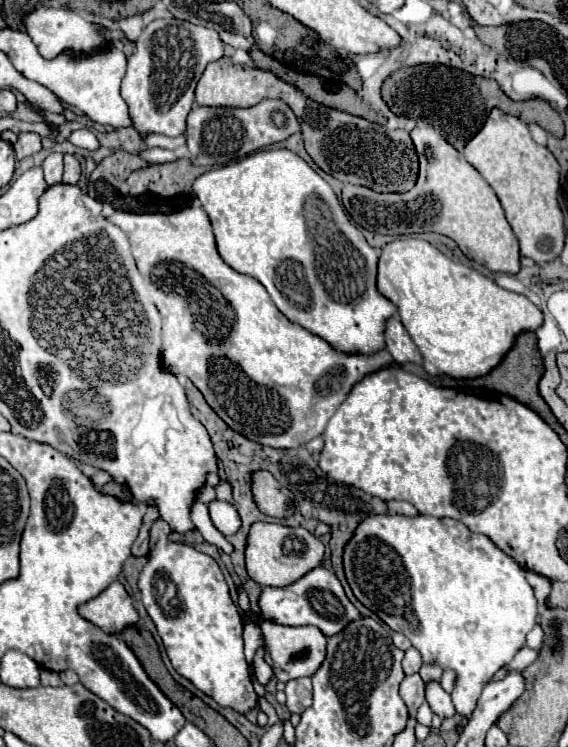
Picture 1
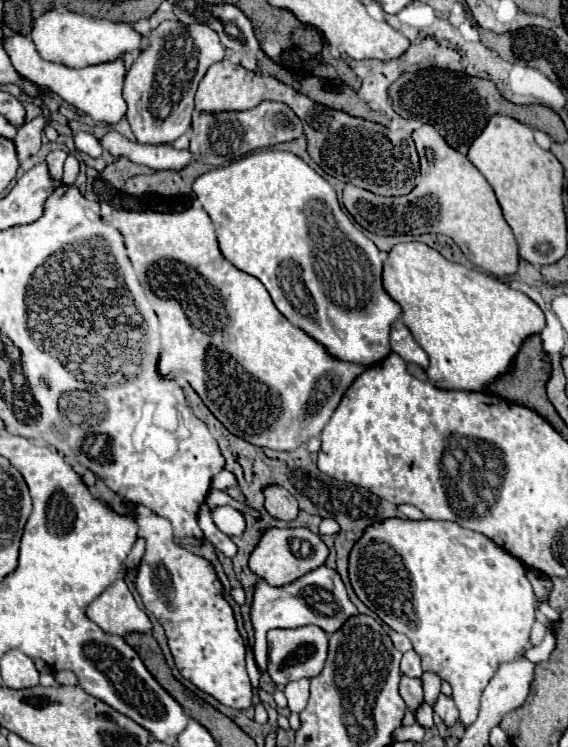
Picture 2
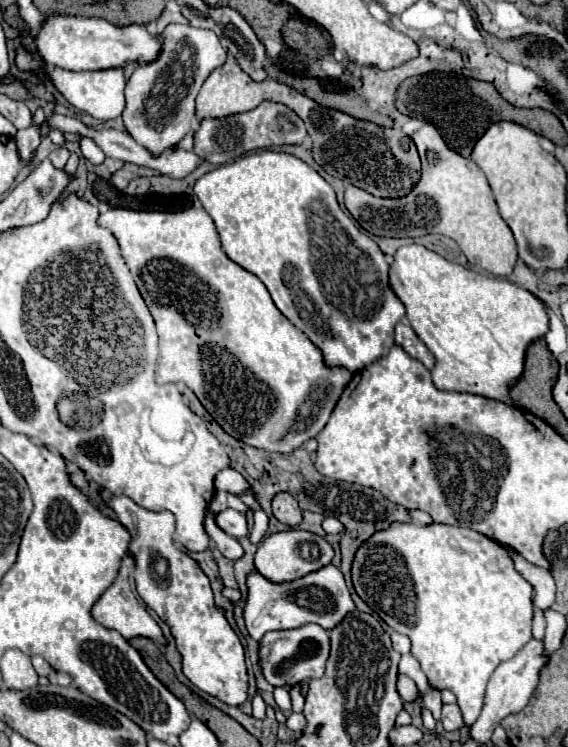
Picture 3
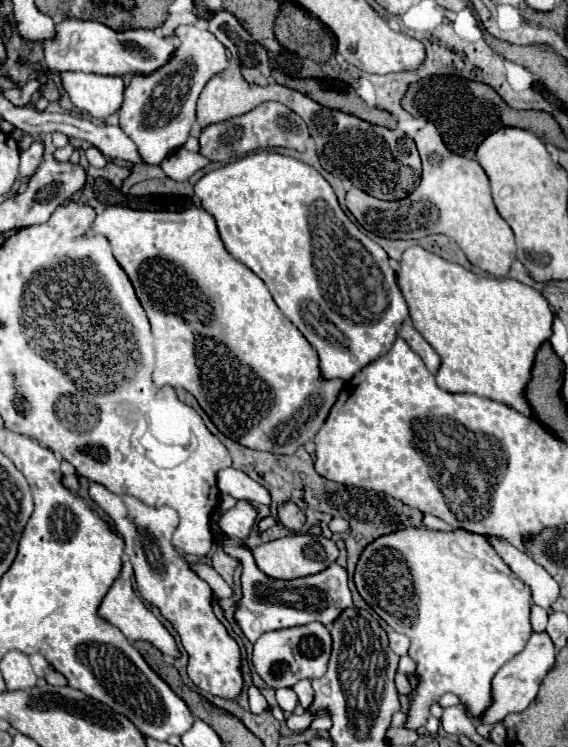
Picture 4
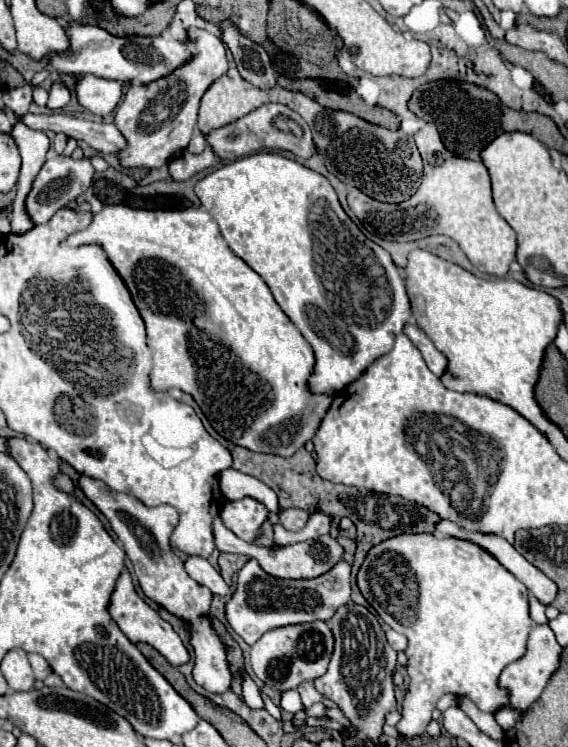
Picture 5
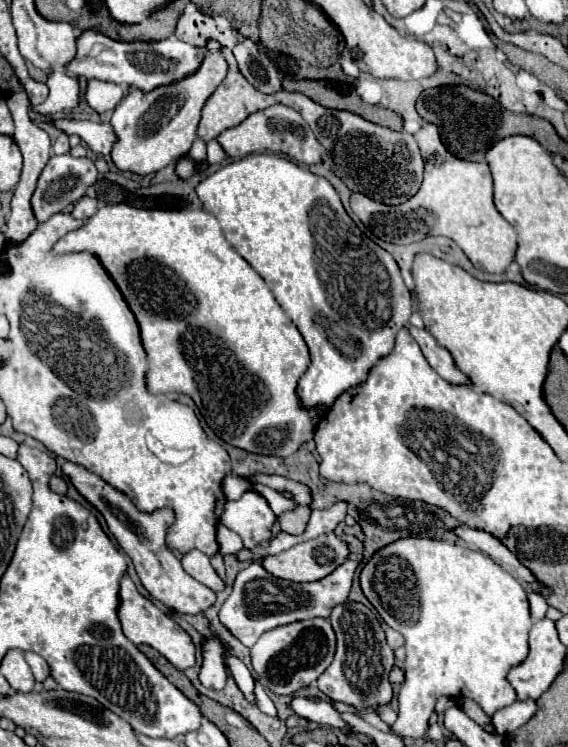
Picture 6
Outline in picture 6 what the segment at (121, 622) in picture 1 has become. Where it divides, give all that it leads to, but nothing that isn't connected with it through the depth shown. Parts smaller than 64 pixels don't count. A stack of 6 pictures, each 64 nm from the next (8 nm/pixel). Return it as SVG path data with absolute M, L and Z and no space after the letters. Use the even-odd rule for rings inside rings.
M124 576L122 582L120 582L120 608L118 608L118 616L120 616L122 630L124 630L126 638L130 642L134 642L136 646L140 646L140 644L152 646L164 658L168 658L178 670L186 670L186 668L196 666L196 646L192 644L192 638L188 636L188 632L184 628L180 628L158 606L154 606L148 598L144 598L128 576Z

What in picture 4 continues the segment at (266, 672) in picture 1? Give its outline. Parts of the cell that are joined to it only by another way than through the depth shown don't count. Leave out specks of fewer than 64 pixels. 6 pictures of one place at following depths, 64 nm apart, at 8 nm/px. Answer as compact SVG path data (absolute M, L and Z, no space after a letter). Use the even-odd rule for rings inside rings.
M228 540L224 544L224 550L242 562L242 598L236 604L234 622L240 626L240 630L250 642L256 642L268 630L302 626L314 620L328 626L332 624L332 620L336 620L336 616L344 608L352 606L352 596L348 588L348 572L344 566L332 564L324 572L318 572L316 576L306 576L296 580L274 580L266 576L256 566L254 556L248 550L240 548L234 540Z

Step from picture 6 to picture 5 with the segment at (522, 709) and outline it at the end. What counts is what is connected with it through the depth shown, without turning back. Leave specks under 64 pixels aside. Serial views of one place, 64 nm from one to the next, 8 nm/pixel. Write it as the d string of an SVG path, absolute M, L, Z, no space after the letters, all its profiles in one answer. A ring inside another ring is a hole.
M508 706L508 708L500 708L496 712L496 722L500 724L502 730L510 730L516 726L516 722L520 720L520 716L524 716L528 710L518 710L514 706Z

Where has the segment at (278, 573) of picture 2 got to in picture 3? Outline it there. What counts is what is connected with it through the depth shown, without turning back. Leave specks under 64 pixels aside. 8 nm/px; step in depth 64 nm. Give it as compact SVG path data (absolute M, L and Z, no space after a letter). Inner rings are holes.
M288 530L288 532L276 532L260 542L254 556L254 566L264 578L272 582L290 582L328 566L332 558L334 558L334 548L322 536L316 536L306 530Z

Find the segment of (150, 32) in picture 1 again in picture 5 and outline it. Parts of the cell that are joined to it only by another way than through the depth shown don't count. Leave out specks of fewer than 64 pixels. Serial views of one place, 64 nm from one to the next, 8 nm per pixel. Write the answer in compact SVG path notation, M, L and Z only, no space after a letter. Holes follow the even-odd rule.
M198 28L188 30L188 34L190 42L198 48L194 58L164 80L156 80L148 86L132 84L116 108L114 124L126 138L126 148L118 154L124 168L160 168L176 154L186 150L196 126L198 106L204 92L228 70L226 48L214 34Z

